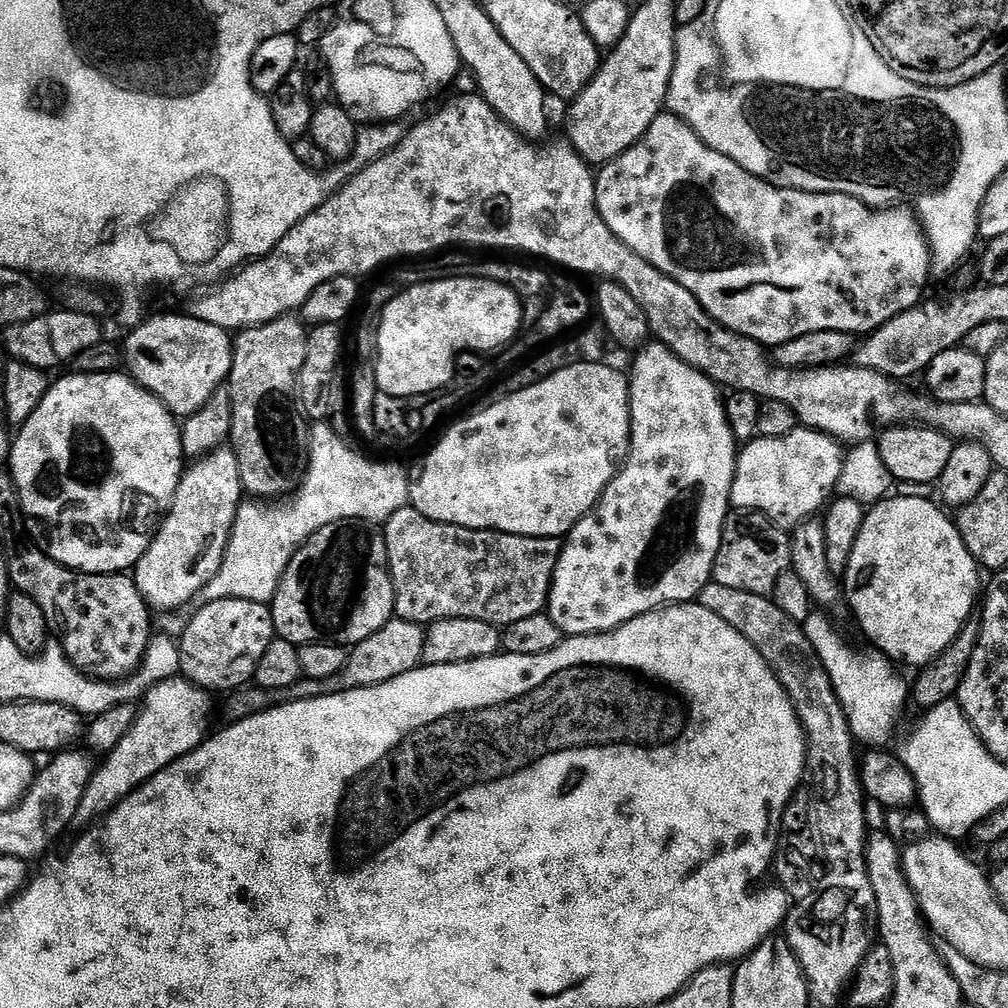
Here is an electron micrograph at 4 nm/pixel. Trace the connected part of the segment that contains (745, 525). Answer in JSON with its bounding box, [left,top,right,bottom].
[712,514,792,596]

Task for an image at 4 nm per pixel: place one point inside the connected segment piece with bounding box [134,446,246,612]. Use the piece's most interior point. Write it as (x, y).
(188, 549)

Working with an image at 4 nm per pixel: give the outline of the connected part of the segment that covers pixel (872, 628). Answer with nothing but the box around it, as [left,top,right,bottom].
[846,496,982,666]

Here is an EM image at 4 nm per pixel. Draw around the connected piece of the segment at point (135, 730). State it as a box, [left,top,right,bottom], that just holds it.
[76,674,213,826]

